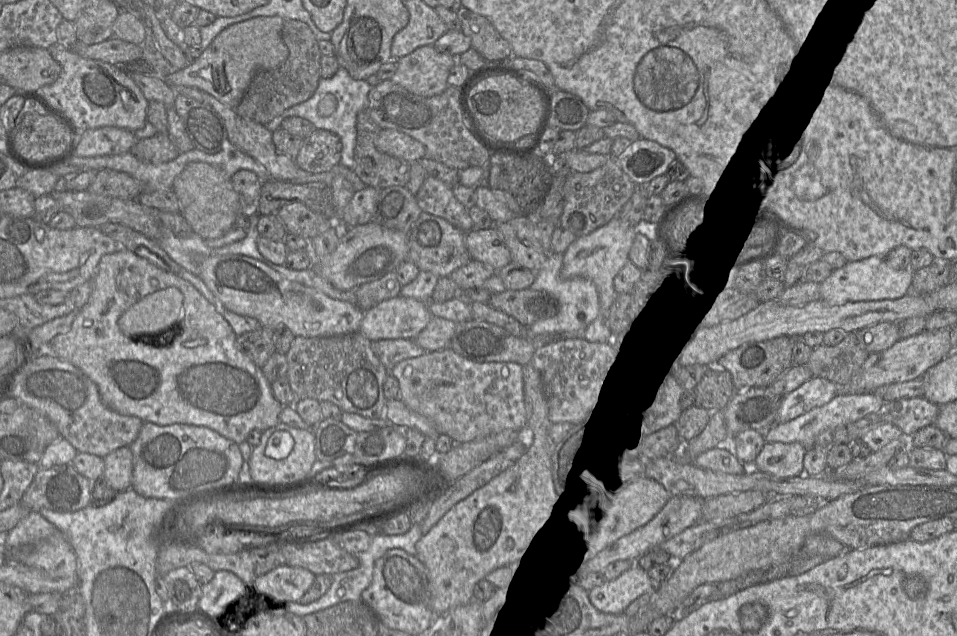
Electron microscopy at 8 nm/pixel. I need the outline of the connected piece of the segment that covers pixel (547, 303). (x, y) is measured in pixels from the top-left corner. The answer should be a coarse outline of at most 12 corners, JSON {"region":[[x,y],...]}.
{"region":[[532,288],[492,294],[489,304],[527,327],[555,316],[553,296]]}

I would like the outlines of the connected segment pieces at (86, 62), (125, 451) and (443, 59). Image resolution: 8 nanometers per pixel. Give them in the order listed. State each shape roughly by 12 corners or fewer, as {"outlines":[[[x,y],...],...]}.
{"outlines":[[[62,43],[38,92],[77,131],[145,126],[149,102],[122,66]],[[129,446],[104,457],[103,479],[116,491],[132,487]],[[427,45],[395,61],[391,81],[431,97],[457,57]]]}

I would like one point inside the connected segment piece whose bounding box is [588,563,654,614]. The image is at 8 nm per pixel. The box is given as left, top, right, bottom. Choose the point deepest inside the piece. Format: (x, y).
(613, 597)

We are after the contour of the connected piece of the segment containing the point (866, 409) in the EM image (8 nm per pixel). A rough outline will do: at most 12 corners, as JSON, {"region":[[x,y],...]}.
{"region":[[840,391],[831,401],[765,433],[765,442],[813,447],[824,430],[877,411],[877,393]]}

